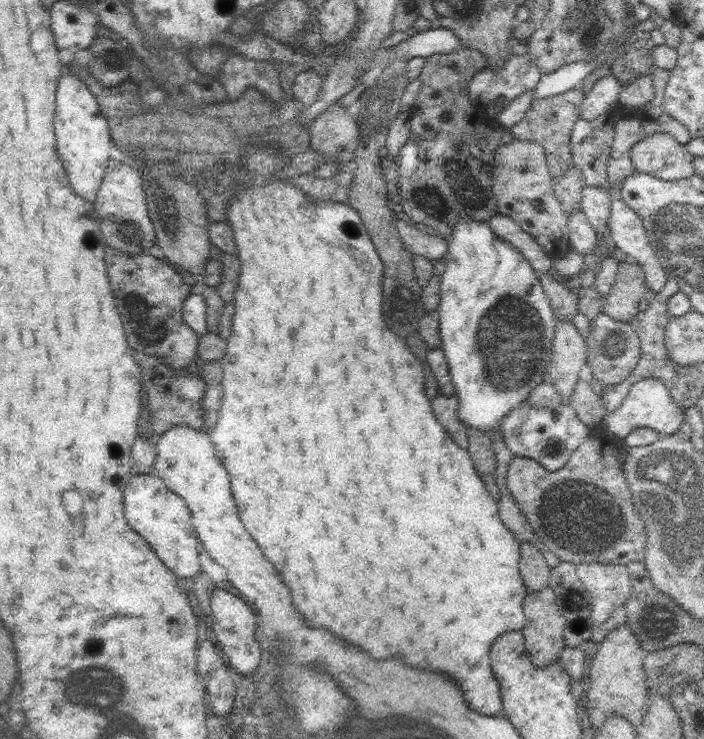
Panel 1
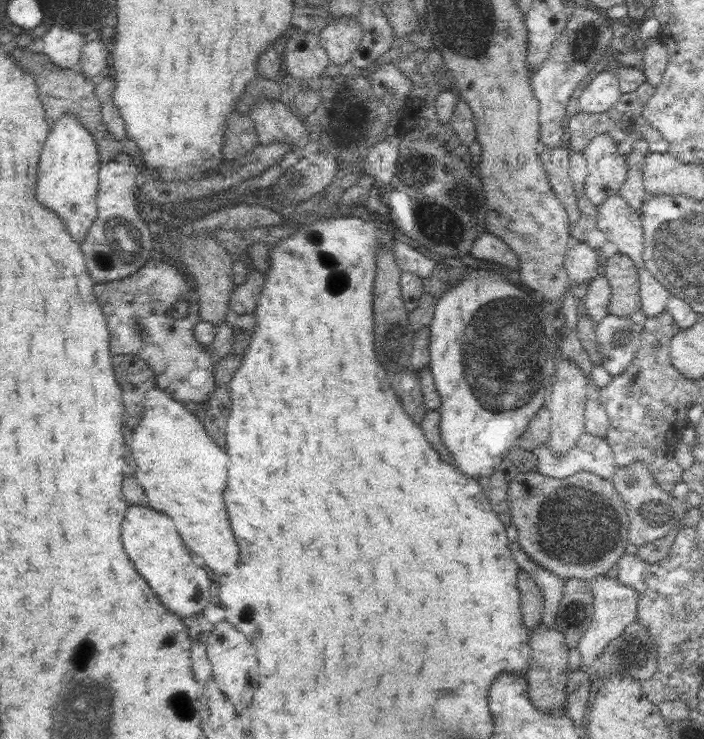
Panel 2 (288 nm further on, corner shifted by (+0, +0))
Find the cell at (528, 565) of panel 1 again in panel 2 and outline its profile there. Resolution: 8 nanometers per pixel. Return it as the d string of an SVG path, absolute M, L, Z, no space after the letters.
M523 570L517 572L517 588L519 588L519 608L523 624L527 630L535 630L543 620L543 608L545 608L543 594Z

